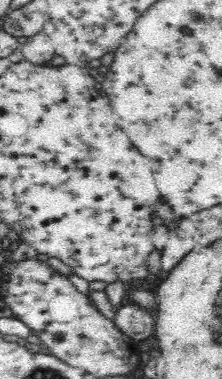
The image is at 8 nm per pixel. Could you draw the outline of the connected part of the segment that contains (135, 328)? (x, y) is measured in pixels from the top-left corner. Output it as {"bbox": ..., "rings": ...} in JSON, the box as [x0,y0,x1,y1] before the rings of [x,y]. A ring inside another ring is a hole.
{"bbox":[114,305,154,343],"rings":[[[120,305],[115,311],[114,323],[134,343],[154,336],[154,319],[151,311],[138,305]]]}

